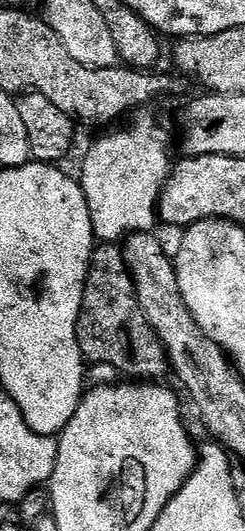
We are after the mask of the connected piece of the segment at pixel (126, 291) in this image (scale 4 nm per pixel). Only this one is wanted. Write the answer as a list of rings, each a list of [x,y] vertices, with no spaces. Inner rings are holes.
[[[114,247],[106,254],[95,256],[92,261],[93,281],[92,288],[86,294],[84,312],[80,322],[78,341],[82,345],[82,352],[87,362],[95,361],[98,365],[107,365],[110,369],[119,369],[127,373],[130,379],[158,379],[165,369],[168,369],[166,348],[158,338],[158,332],[151,327],[144,315],[142,305],[138,302],[138,293],[134,289],[134,278],[128,272],[128,266],[123,254],[114,250]]]

